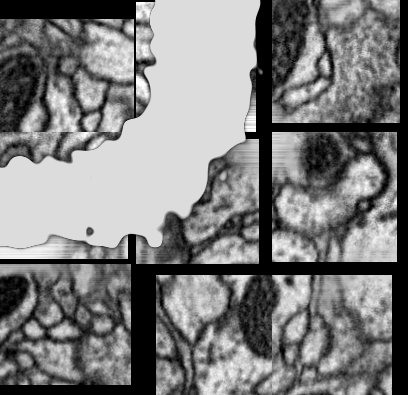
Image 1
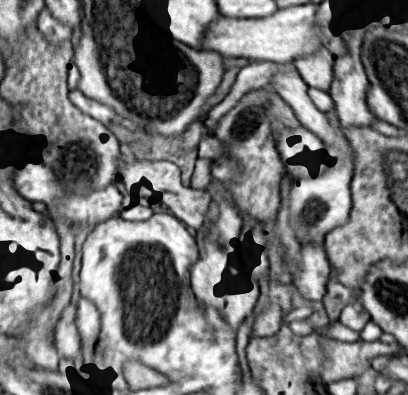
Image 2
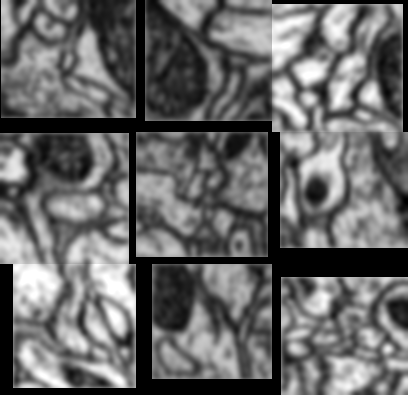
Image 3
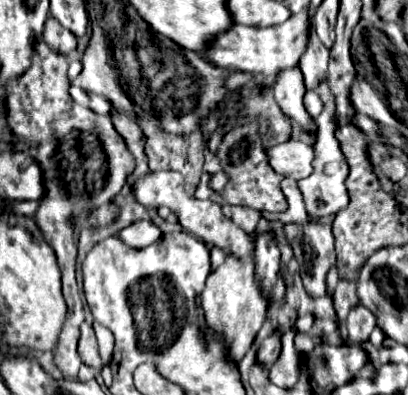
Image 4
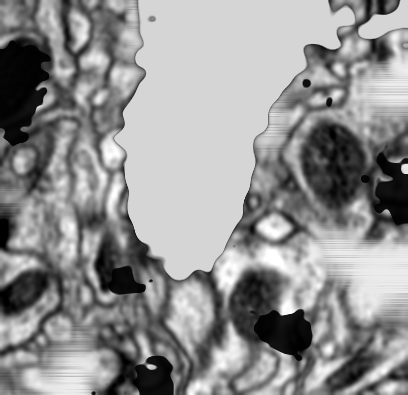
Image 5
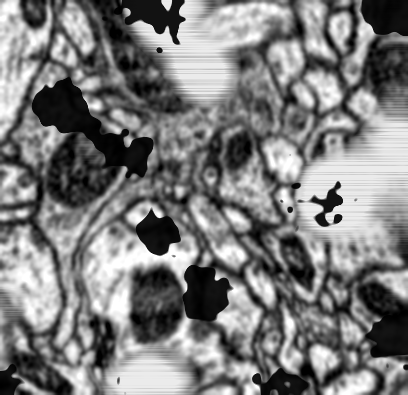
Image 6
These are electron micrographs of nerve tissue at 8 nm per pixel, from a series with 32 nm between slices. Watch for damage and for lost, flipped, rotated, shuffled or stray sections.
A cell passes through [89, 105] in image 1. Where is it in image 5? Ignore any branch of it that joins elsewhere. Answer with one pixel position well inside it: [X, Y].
[95, 60]

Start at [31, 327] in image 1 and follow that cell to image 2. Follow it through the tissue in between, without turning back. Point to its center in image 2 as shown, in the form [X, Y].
[371, 332]

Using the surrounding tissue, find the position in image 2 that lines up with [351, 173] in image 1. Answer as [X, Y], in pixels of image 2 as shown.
[49, 177]

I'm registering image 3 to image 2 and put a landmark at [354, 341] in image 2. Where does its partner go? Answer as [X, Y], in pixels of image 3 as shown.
[371, 358]

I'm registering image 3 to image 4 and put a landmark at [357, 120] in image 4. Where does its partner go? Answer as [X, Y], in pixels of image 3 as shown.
[350, 110]

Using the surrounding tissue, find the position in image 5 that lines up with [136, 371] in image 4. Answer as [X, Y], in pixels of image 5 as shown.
[275, 357]

